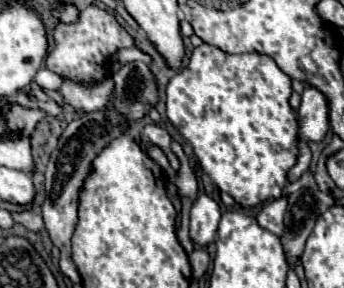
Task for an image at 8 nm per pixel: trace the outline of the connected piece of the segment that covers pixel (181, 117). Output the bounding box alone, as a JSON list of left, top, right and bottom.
[166,43,298,207]

